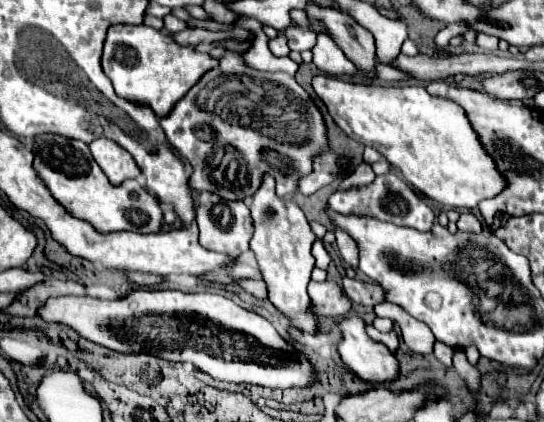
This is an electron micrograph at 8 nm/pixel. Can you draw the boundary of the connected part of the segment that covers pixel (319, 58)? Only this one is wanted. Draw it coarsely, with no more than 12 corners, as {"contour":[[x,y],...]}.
{"contour":[[320,35],[314,65],[330,75],[352,75],[356,67],[340,47]]}

